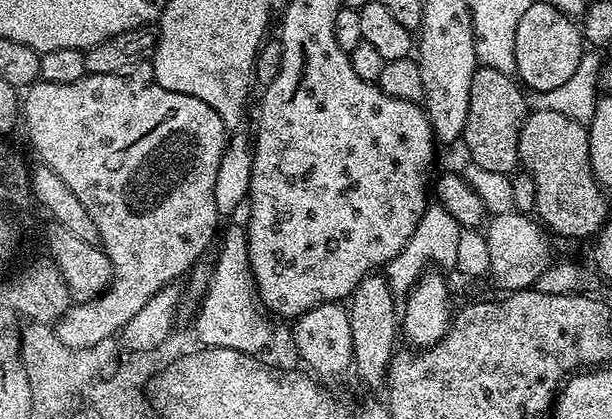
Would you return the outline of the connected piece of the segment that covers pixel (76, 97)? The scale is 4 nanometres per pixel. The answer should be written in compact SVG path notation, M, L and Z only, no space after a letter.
M139 64L121 74L108 72L107 74L88 74L86 73L80 80L72 80L72 84L52 84L51 82L37 81L33 86L25 91L24 97L20 102L20 118L26 122L26 134L30 137L30 142L34 145L34 150L39 154L41 165L52 168L72 192L76 192L76 197L84 208L88 208L88 216L92 216L92 224L96 224L98 229L98 242L100 248L108 256L108 260L114 265L114 278L110 281L110 286L103 294L91 299L90 302L80 303L72 307L58 318L56 322L56 333L59 340L68 349L92 349L101 347L101 342L106 342L110 337L117 335L166 286L177 283L181 274L189 275L195 269L198 257L210 246L210 241L219 233L220 215L216 208L216 172L220 172L226 150L226 134L228 127L220 116L204 100L196 100L196 96L184 96L184 92L168 92L168 88L160 88L160 84L154 79L154 71L149 65Z

